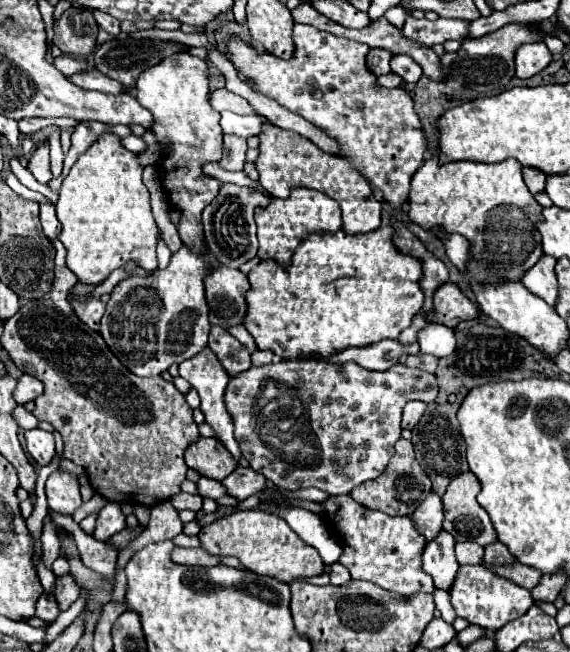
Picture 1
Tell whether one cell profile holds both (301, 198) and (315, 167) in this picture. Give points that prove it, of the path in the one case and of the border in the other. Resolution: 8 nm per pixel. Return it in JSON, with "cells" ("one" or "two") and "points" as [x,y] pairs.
{"cells":"two","points":[[270,198],[287,199],[290,193],[297,188],[319,191],[327,196],[327,198],[338,202],[343,221],[341,230]]}

